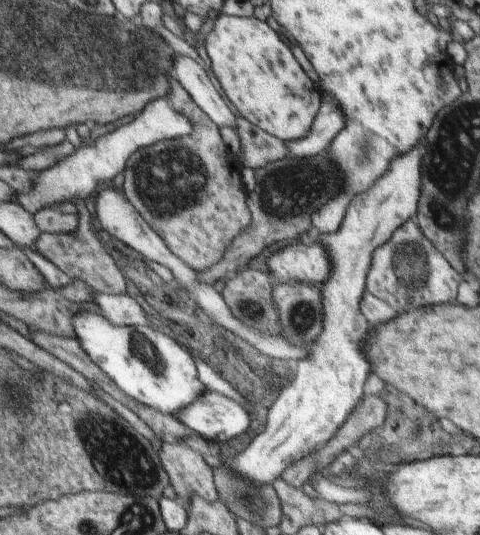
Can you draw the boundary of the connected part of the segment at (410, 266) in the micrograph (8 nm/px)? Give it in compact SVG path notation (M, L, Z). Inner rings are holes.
M412 219L401 224L391 239L373 252L372 264L365 288L376 298L387 302L397 311L406 308L448 304L456 300L461 273L448 262L448 258L426 237Z

